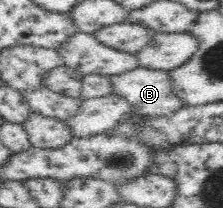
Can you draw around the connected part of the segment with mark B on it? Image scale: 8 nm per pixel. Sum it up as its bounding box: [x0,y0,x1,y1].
[109,66,185,116]

